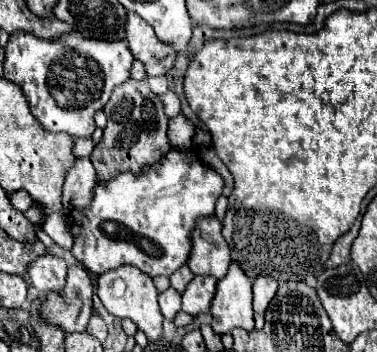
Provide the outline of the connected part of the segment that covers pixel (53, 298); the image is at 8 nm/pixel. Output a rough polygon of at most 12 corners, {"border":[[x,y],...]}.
{"border":[[68,266],[66,286],[40,298],[52,326],[86,332],[94,286],[82,266]]}

